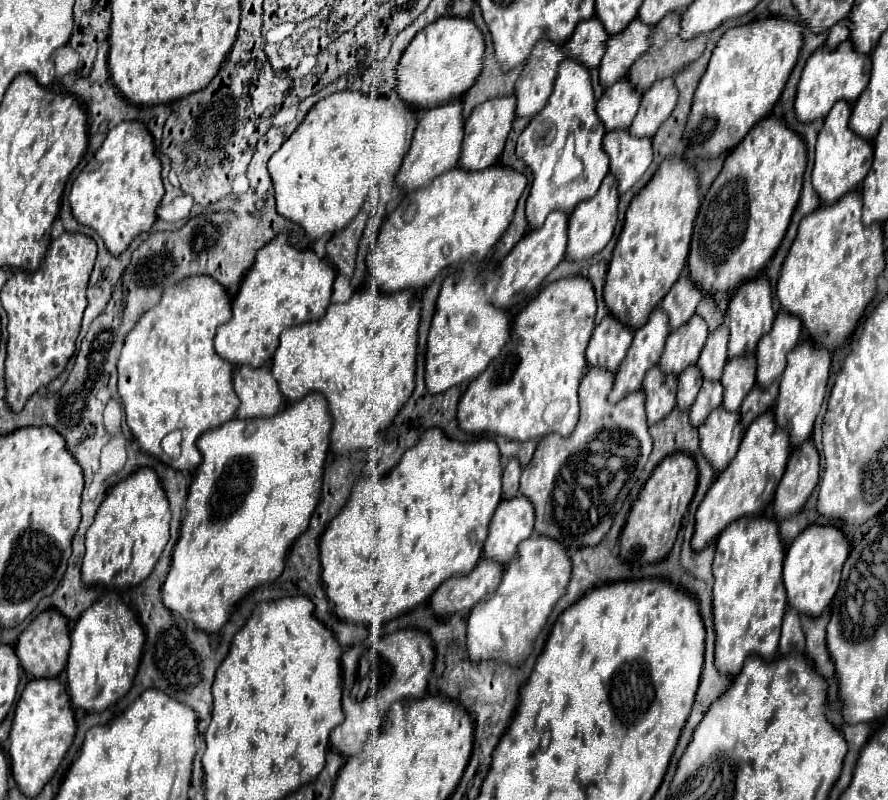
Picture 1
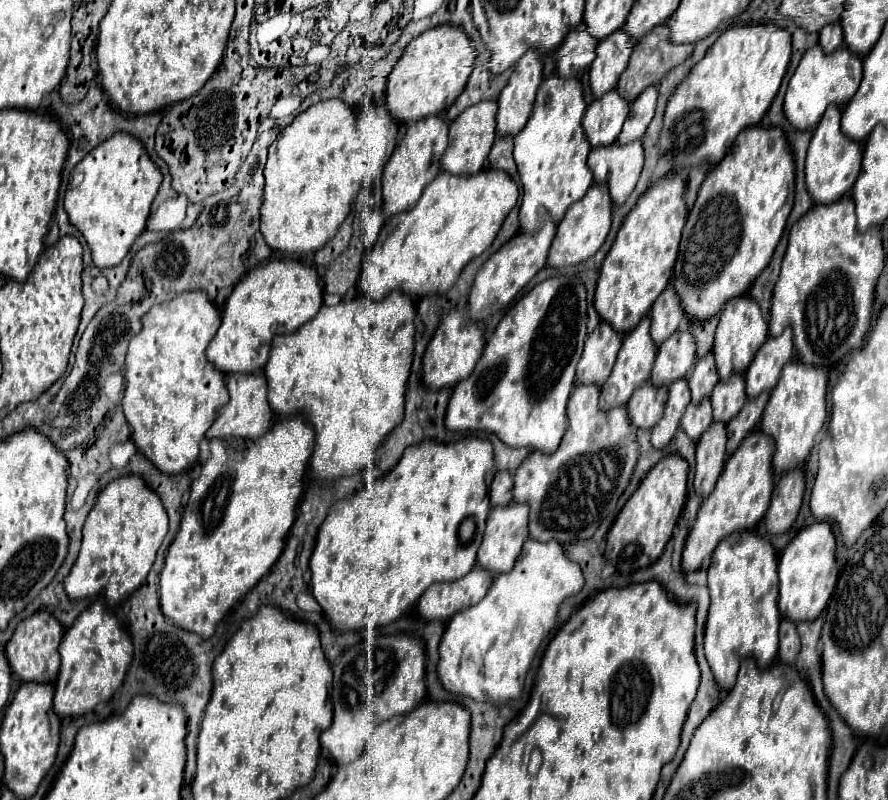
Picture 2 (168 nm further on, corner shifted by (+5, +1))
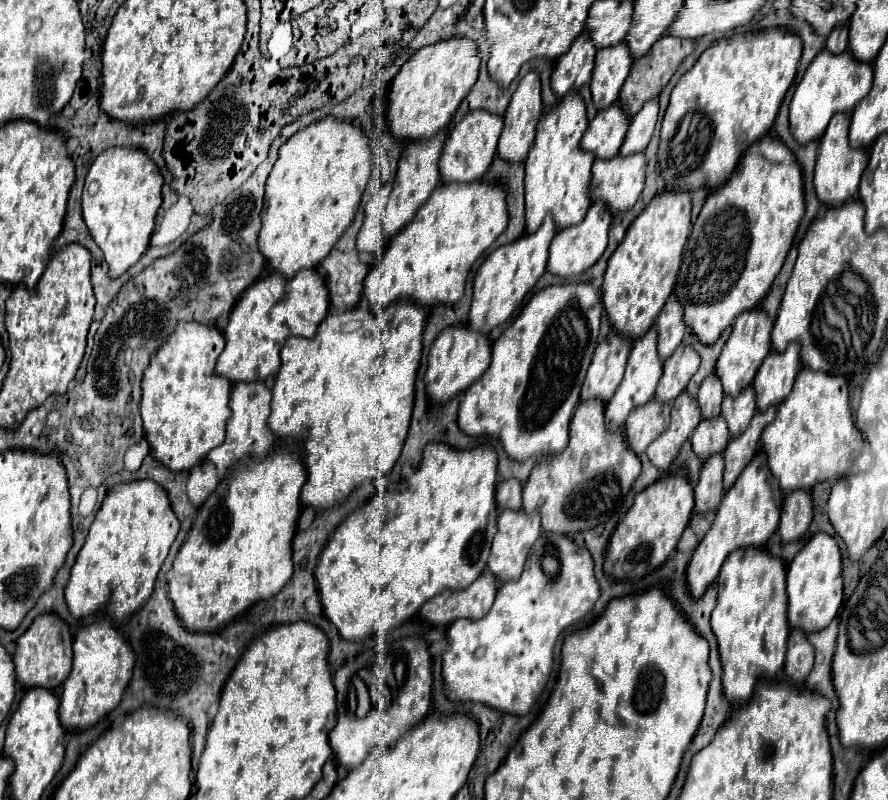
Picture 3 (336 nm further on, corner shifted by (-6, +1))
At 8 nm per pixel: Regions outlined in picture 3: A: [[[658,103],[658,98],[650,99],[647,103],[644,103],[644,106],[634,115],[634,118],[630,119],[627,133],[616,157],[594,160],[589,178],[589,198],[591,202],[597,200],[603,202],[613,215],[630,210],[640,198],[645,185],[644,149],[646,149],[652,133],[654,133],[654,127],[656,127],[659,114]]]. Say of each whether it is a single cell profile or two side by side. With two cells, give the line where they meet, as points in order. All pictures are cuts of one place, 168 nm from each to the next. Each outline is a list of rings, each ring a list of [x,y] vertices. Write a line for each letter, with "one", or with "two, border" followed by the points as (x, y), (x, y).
A: two, border (643, 152), (635, 152), (625, 156), (621, 156), (619, 153)

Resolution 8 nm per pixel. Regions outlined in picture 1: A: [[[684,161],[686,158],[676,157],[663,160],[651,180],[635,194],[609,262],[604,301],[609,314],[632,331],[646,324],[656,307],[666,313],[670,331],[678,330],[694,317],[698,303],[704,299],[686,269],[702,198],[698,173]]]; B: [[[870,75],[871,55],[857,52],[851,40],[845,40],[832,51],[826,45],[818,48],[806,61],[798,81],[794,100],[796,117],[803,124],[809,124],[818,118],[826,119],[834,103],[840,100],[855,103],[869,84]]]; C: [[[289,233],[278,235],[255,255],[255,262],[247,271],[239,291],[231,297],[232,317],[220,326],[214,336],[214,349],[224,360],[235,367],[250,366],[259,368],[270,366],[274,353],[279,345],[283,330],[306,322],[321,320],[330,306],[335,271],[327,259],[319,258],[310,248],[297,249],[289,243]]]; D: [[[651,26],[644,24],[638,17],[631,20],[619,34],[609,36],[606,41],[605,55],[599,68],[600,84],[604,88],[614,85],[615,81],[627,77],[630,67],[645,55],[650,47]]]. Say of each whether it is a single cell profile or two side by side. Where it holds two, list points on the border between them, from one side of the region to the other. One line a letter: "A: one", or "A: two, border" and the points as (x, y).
A: two, border (685, 267), (663, 296), (659, 306)
B: one
C: one
D: one

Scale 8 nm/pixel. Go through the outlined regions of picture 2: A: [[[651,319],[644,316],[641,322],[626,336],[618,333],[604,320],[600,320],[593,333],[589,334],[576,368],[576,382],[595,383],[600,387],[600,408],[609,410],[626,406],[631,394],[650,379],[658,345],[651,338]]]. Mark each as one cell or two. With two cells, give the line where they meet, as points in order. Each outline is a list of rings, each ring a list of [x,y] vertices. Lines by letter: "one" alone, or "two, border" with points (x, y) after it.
A: two, border (624, 336), (614, 365), (600, 388)

